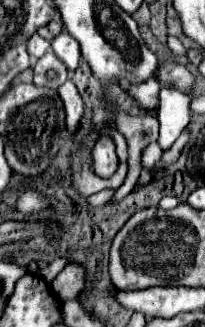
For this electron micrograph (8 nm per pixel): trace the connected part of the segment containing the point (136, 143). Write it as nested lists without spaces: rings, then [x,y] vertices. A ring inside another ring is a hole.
[[[114,109],[114,111],[118,115],[118,131],[126,137],[126,143],[128,143],[128,175],[122,187],[118,187],[112,197],[112,201],[118,201],[134,189],[142,169],[142,151],[152,141],[158,140],[159,121],[157,110],[141,110],[138,115],[128,115],[120,109]]]

